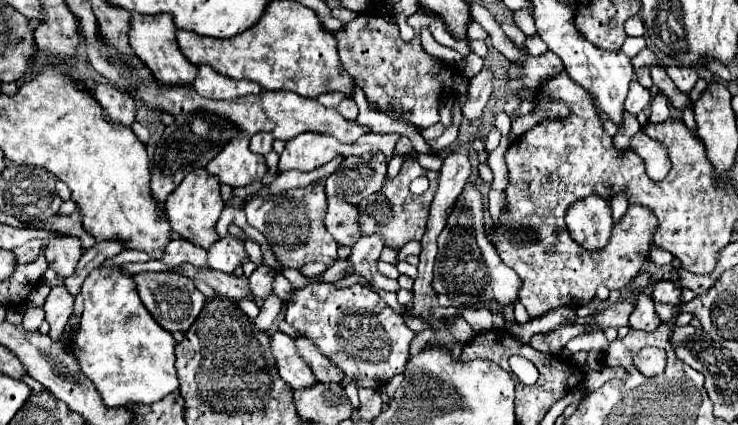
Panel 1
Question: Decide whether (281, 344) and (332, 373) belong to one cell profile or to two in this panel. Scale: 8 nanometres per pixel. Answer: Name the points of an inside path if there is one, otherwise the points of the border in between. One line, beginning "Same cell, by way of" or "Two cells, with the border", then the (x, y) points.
Two cells, with the border (295, 339), (295, 345), (298, 354), (309, 364), (309, 367), (314, 371), (314, 376), (316, 376), (319, 383)

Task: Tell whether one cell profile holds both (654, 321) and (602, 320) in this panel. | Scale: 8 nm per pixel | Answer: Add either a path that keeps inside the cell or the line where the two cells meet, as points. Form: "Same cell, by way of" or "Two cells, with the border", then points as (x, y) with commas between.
Two cells, with the border (627, 326), (630, 314), (633, 312), (634, 309), (635, 298)

